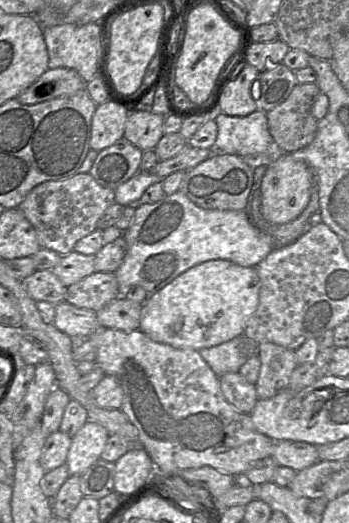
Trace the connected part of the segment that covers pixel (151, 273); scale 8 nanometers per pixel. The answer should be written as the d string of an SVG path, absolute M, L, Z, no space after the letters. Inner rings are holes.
M180 191L166 195L156 203L139 205L130 226L123 231L123 237L127 243L127 253L114 273L121 297L126 297L126 292L133 286L141 286L148 295L153 294L189 268L213 259L229 260L243 267L256 267L275 248L272 237L258 231L244 210L205 209Z

